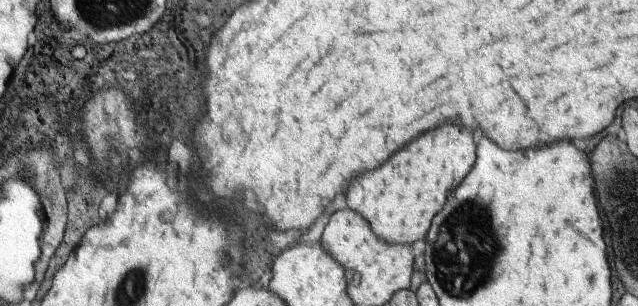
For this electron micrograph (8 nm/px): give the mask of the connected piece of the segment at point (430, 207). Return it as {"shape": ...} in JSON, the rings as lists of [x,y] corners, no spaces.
{"shape":[[[444,125],[436,131],[428,131],[420,135],[414,143],[406,145],[400,153],[392,155],[388,163],[380,169],[364,173],[362,177],[354,179],[348,195],[345,195],[348,207],[359,213],[368,221],[372,231],[381,240],[389,244],[410,244],[420,239],[426,239],[433,217],[440,213],[454,190],[464,181],[473,170],[477,158],[477,147],[474,145],[472,133],[458,125]]]}

